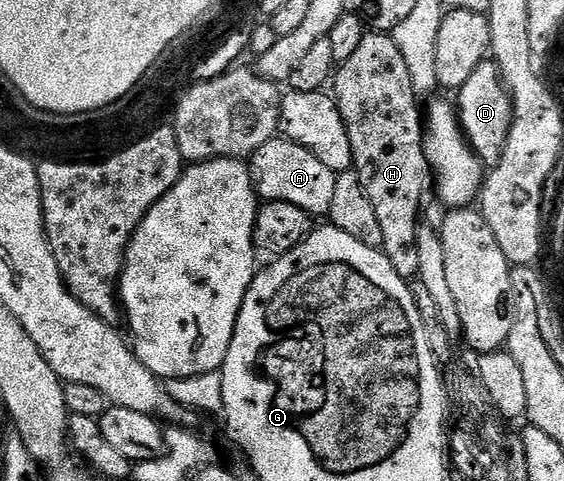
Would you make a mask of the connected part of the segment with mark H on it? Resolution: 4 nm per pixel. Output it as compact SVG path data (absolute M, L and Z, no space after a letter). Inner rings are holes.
M366 33L359 49L355 49L355 54L351 56L351 61L338 66L331 83L331 91L351 137L353 167L361 178L367 197L371 197L375 217L379 217L379 225L383 228L385 256L402 279L416 280L420 276L417 232L422 222L421 202L425 199L425 191L434 190L435 180L433 168L430 167L425 152L427 135L423 130L423 107L417 104L420 103L419 96L411 85L407 61L403 61L403 53L399 53L399 45L395 45L392 34Z

